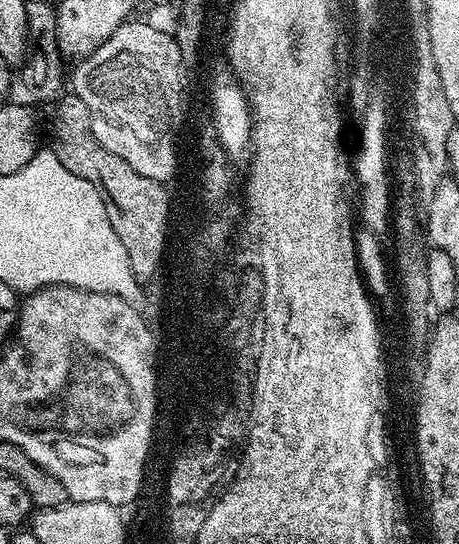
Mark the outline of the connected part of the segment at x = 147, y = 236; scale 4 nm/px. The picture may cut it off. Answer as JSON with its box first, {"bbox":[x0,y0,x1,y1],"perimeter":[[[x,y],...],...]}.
{"bbox":[49,95,166,276],"perimeter":[[[63,95],[53,108],[49,147],[56,154],[56,158],[60,158],[60,162],[64,162],[68,170],[72,170],[72,174],[92,182],[101,190],[106,199],[112,230],[116,230],[116,238],[120,238],[124,250],[128,250],[128,262],[134,266],[134,271],[147,276],[147,273],[154,271],[161,252],[163,221],[166,214],[166,198],[162,189],[150,180],[142,179],[141,174],[136,174],[136,170],[132,170],[132,166],[124,162],[124,158],[116,158],[116,154],[104,150],[104,146],[96,142],[96,121],[79,96]]]}

